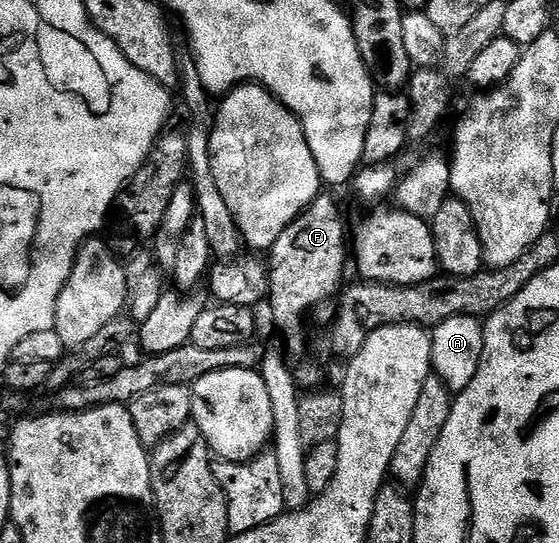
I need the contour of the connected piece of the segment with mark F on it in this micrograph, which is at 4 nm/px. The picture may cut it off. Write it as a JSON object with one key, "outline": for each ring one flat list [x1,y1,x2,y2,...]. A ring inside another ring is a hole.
{"outline":[[328,192,318,194,316,200,299,215,275,240,272,250,268,251,269,264,269,297,273,325,289,337,289,346,297,350,301,346,301,321,308,310,324,304,328,298,336,299,342,289,345,278,345,258,347,262,347,230,345,234,345,218,337,207,337,202]]}

